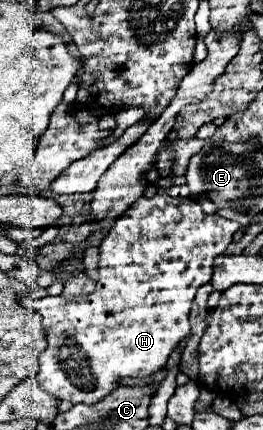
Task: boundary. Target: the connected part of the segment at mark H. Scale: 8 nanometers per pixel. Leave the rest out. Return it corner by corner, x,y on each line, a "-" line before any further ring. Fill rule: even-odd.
155,195
155,197
151,197
151,199
149,199
149,197
143,197
143,199
139,199
139,203
133,203
133,205
115,221
115,227
113,227
113,229
109,231
109,235
107,235
107,239
111,237
111,241
107,241
107,243
113,243
113,241
119,241
119,243
125,243
125,241
133,241
133,243
147,241
147,247
149,247
149,241
151,241
151,245
153,245
151,251
145,251
145,255
143,255
143,251
131,251
131,255
127,255
127,251
125,251
125,253
119,253
119,249
115,249
115,253
111,253
111,255
101,253
101,265
99,265
99,269
97,269
99,279
97,279
97,285
95,285
95,291
93,291
93,293
75,295
75,297
69,297
69,299
63,297
63,295
55,295
55,297
53,297
53,295
45,295
45,297
41,297
41,299
31,299
29,295
21,295
21,297
19,297
19,303
21,303
23,307
31,307
31,311
41,313
41,317
43,317
43,327
45,327
45,331
47,331
47,337
45,337
45,339
47,339
47,347
45,347
45,351
41,351
39,371
37,371
37,381
39,381
41,389
47,391
49,395
57,397
57,399
67,399
67,401
71,401
71,403
97,403
99,399
103,399
107,393
111,393
111,391
117,387
117,381
119,381
121,377
143,377
143,375
147,375
147,373
151,373
151,371
159,371
159,367
163,367
163,365
167,363
171,351
189,335
189,309
191,309
191,301
193,301
197,289
199,289
201,285
205,285
205,283
211,281
213,257
215,257
217,253
223,253
223,251
227,249
227,245
231,243
231,237
233,237
239,229
241,229
241,225
237,222
223,219
223,217
219,217
219,215
207,215
207,213
201,209
201,203
195,201
193,197
-
173,229
181,229
181,241
179,241
175,247
171,247
171,249
159,247
159,245
163,245
163,243
175,243
175,241
173,241
173,239
175,239
175,237
173,237
175,233
171,233

